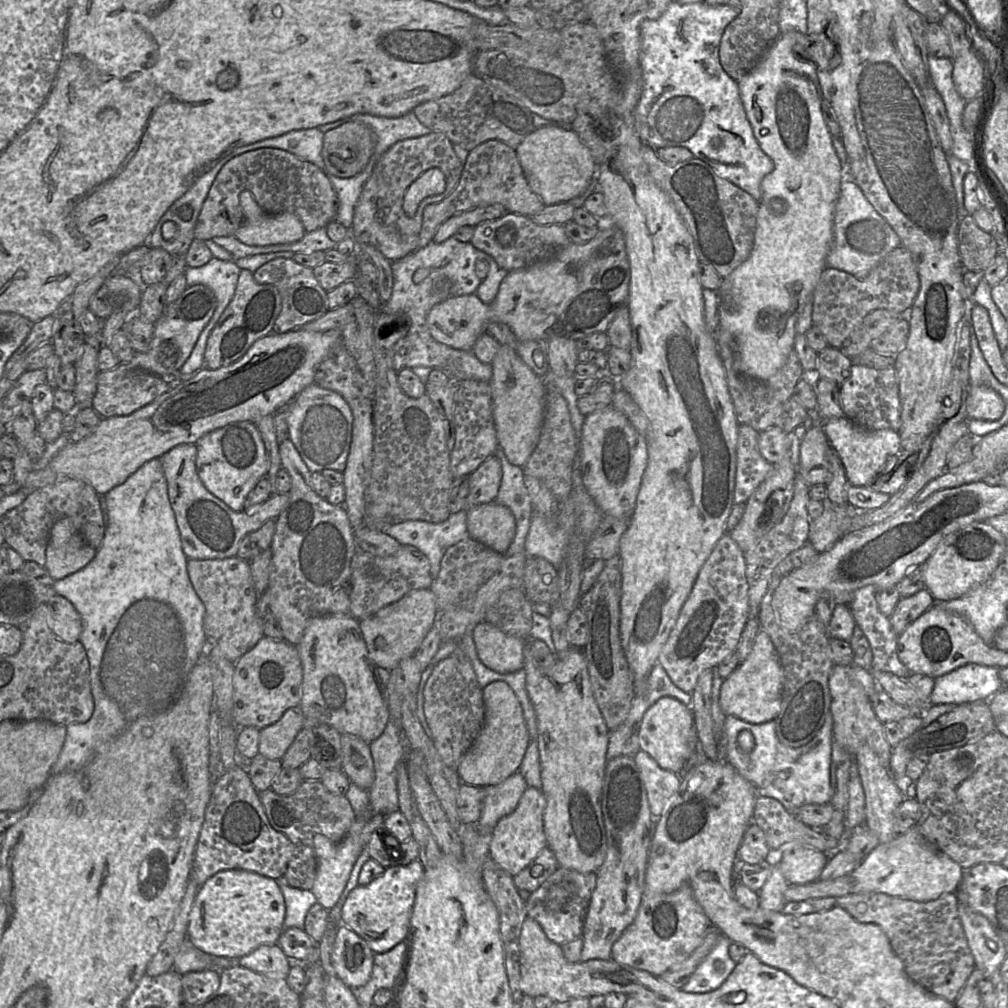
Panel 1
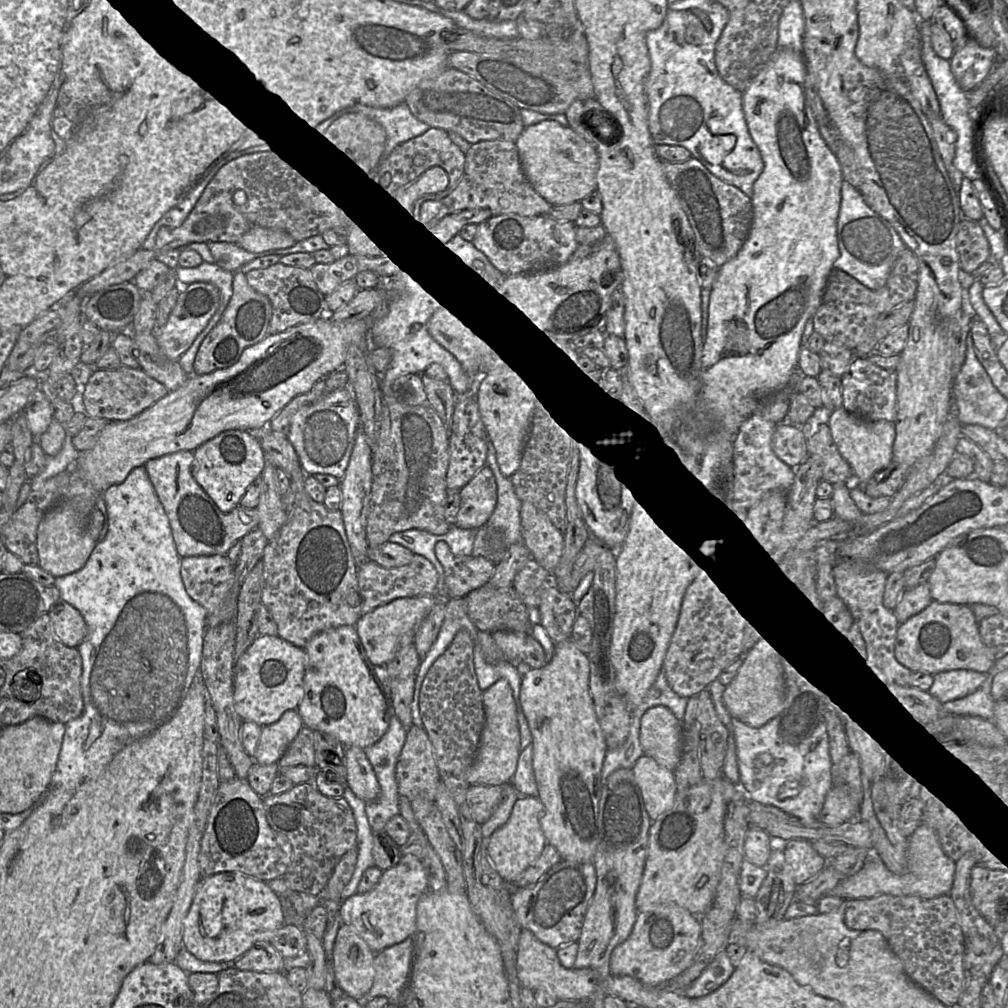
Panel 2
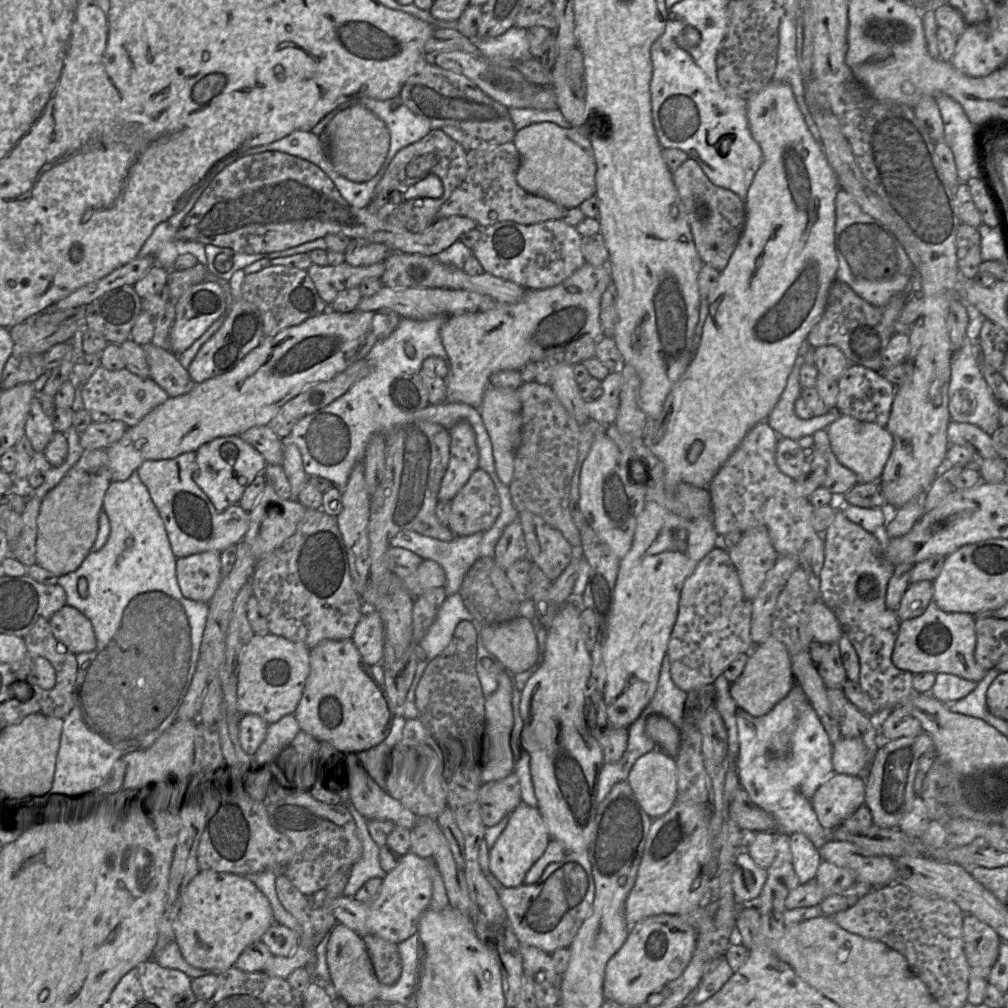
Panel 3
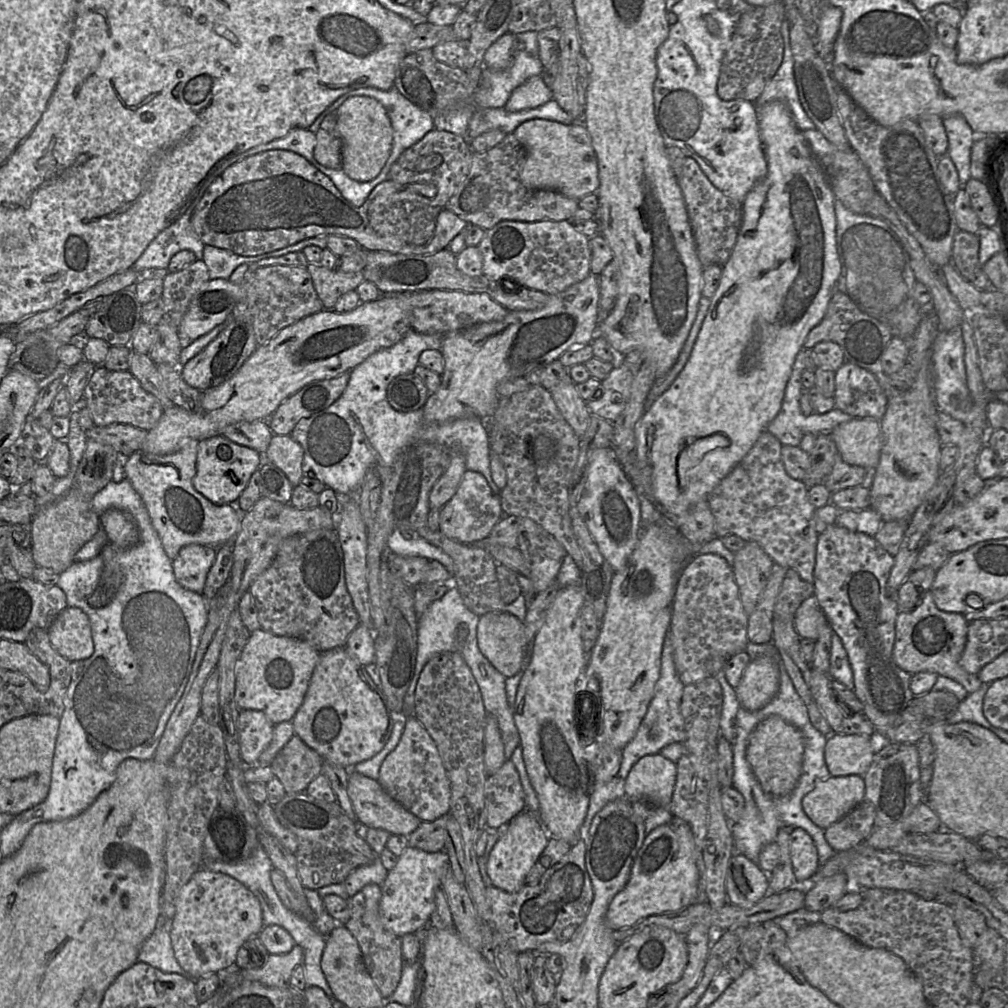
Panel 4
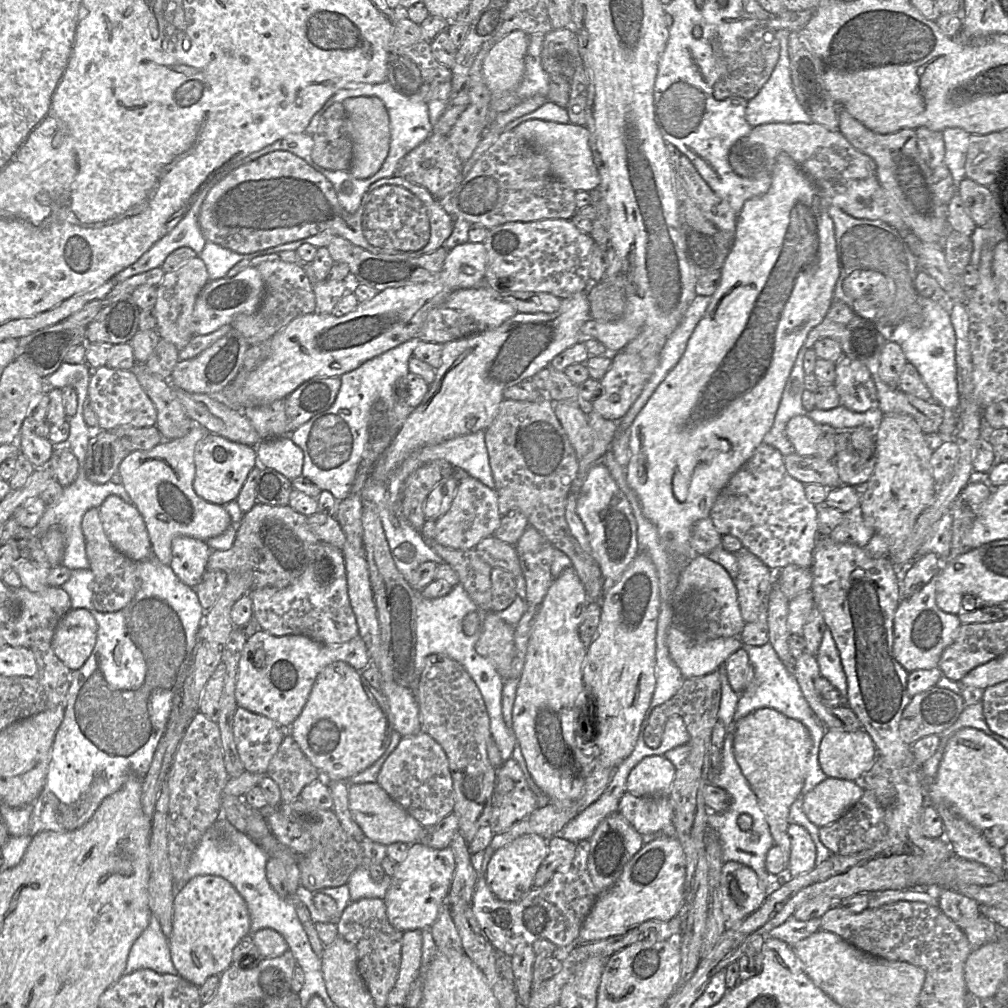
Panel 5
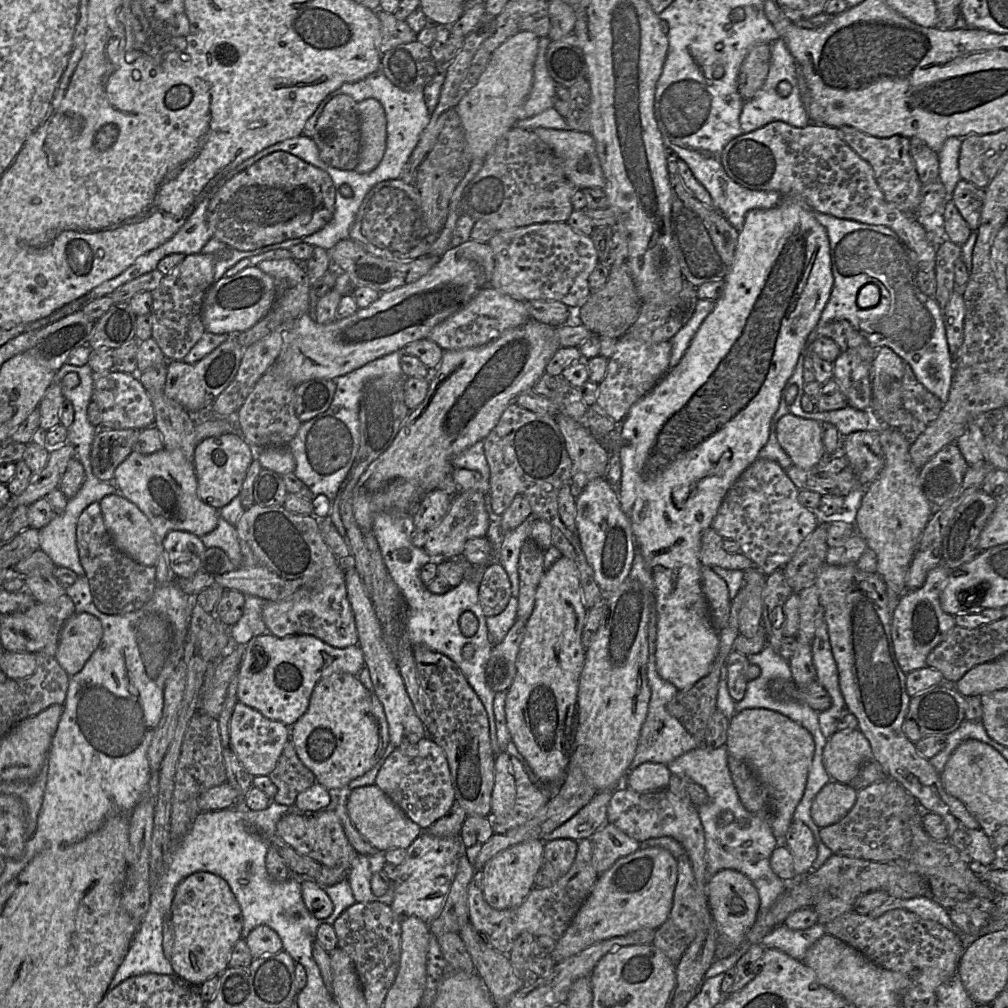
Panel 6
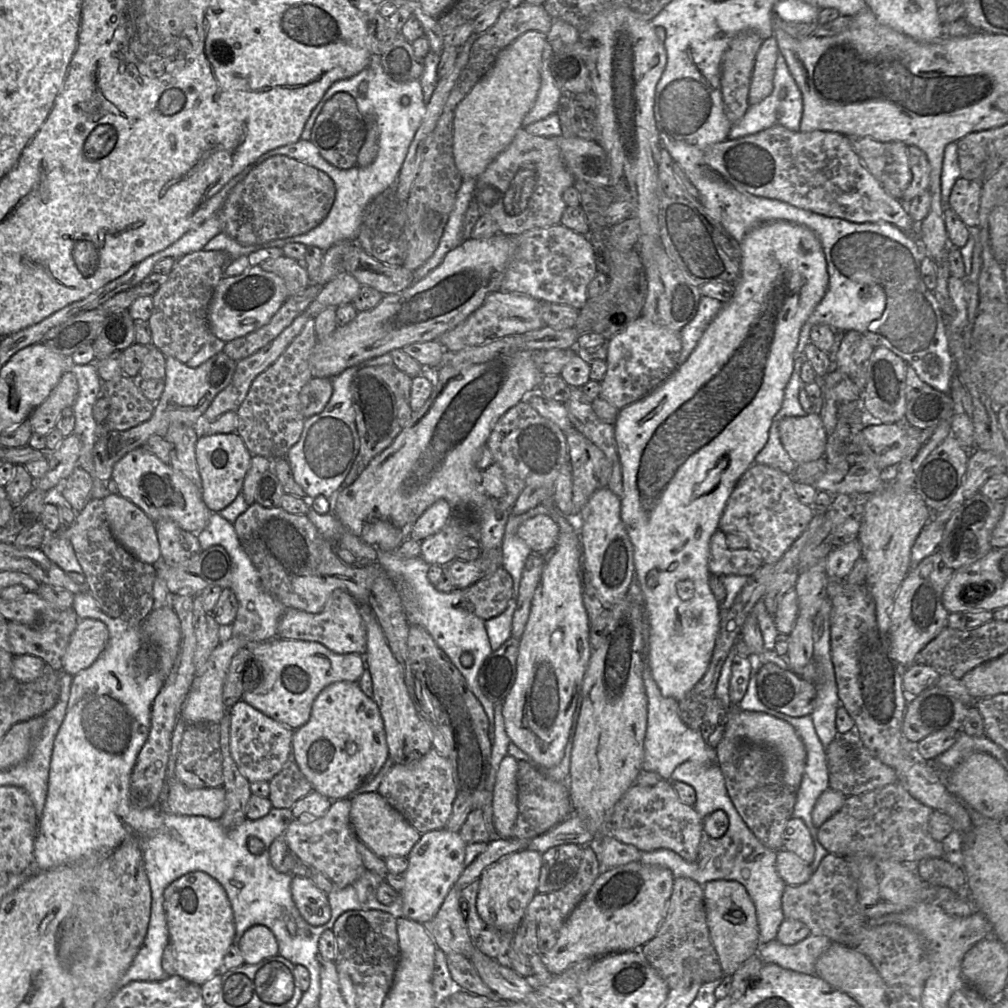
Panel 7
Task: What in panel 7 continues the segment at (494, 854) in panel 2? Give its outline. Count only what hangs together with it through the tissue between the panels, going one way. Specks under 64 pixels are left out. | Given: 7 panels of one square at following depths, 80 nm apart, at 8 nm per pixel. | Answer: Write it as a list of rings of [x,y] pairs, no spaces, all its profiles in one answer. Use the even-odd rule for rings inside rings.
[[[522,849],[503,856],[487,867],[479,878],[477,895],[477,911],[482,920],[498,929],[516,933],[528,904],[537,893],[541,864],[542,854]]]

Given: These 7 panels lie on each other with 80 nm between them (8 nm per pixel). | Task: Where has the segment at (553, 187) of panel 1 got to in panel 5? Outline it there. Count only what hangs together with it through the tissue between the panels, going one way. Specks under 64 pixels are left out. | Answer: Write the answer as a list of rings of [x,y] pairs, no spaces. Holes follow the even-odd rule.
[[[529,120],[518,125],[513,132],[542,150],[551,162],[554,176],[575,192],[590,192],[598,189],[600,175],[590,147],[590,135],[586,126]]]

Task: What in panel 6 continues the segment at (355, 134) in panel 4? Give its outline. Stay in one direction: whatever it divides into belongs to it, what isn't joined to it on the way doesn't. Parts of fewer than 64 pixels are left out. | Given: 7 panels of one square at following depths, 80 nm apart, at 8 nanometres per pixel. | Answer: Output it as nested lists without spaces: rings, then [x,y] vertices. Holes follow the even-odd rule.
[[[367,98],[356,103],[360,120],[361,149],[356,168],[365,174],[375,169],[381,162],[386,149],[387,120],[381,103]]]

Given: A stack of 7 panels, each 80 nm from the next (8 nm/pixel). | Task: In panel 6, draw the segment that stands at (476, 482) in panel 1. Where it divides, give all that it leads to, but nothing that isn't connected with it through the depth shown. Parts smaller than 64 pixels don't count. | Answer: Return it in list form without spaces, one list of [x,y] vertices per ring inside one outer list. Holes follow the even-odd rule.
[[[459,490],[451,498],[451,505],[442,520],[427,531],[425,551],[434,557],[451,559],[462,555],[465,543],[473,538],[485,537],[490,523],[486,508],[486,495],[477,491]]]

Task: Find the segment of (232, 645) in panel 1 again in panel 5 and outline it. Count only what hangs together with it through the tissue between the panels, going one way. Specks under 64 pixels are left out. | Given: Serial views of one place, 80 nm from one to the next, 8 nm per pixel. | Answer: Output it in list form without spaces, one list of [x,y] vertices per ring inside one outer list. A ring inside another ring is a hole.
[[[177,536],[171,543],[170,566],[176,576],[186,585],[195,588],[202,580],[211,552],[206,541]]]

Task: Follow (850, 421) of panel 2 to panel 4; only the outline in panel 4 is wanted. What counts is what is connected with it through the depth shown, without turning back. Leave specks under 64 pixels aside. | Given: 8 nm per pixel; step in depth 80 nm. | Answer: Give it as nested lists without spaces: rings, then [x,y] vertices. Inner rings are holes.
[[[855,418],[836,426],[830,435],[837,452],[850,464],[873,471],[882,447],[880,422],[872,418]]]

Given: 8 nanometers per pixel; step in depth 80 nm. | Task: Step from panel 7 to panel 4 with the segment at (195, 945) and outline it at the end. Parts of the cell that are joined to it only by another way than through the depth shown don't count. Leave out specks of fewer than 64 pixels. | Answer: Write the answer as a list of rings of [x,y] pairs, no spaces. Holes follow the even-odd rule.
[[[202,867],[179,893],[171,921],[171,944],[182,969],[198,980],[235,967],[239,948],[263,927],[260,902],[247,887],[229,875]]]

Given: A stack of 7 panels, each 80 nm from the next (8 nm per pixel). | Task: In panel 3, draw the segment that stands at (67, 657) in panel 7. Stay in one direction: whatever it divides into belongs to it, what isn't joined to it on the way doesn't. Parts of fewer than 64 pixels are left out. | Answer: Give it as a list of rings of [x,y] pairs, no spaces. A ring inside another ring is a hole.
[[[65,605],[50,618],[54,637],[68,651],[77,655],[96,648],[96,637],[91,621],[78,609]]]

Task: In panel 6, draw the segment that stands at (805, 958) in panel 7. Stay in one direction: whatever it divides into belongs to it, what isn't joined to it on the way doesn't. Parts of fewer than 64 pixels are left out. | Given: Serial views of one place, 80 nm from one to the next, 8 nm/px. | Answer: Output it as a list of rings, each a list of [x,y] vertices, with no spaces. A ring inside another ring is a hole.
[[[783,923],[772,929],[760,943],[764,948],[777,949],[803,961],[807,950],[824,934],[824,925],[819,923],[805,930],[791,930]]]

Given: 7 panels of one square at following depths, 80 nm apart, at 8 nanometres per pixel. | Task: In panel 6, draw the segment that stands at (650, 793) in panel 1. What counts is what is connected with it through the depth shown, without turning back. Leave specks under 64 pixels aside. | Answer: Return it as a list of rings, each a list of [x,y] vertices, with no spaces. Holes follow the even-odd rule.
[[[645,762],[630,770],[622,785],[637,792],[655,792],[668,788],[671,775],[667,765]]]

